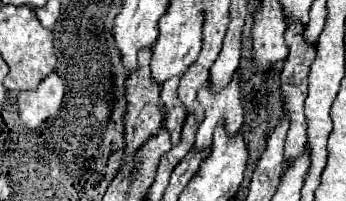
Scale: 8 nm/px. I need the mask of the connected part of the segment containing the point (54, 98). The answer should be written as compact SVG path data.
M50 73L34 91L18 93L18 115L28 129L38 129L46 119L54 117L64 97L64 81Z

